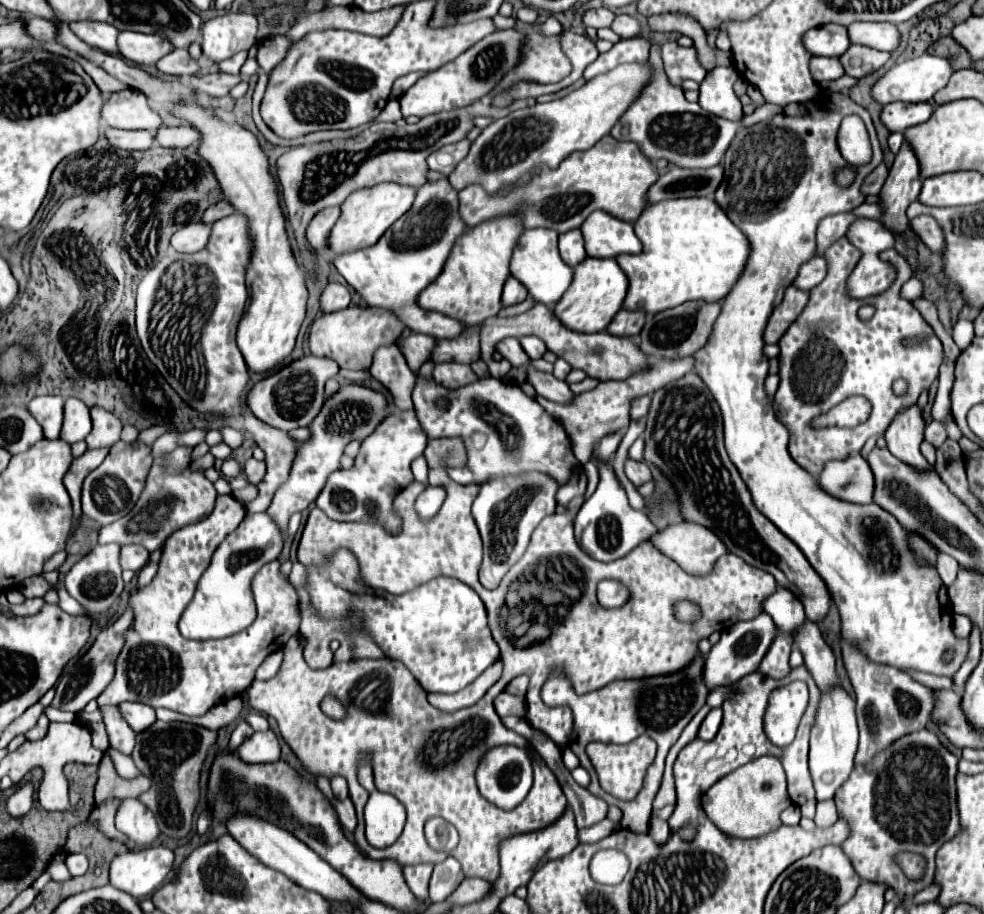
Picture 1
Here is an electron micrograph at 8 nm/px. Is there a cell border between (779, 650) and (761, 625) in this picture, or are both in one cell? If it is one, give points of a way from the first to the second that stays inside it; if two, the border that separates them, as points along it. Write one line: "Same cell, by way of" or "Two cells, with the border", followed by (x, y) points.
Two cells, with the border (757, 671), (761, 659), (768, 652), (768, 648), (776, 634), (779, 633)

